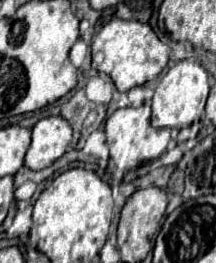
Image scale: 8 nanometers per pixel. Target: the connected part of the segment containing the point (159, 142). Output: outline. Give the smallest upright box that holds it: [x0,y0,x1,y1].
[105,104,171,170]

